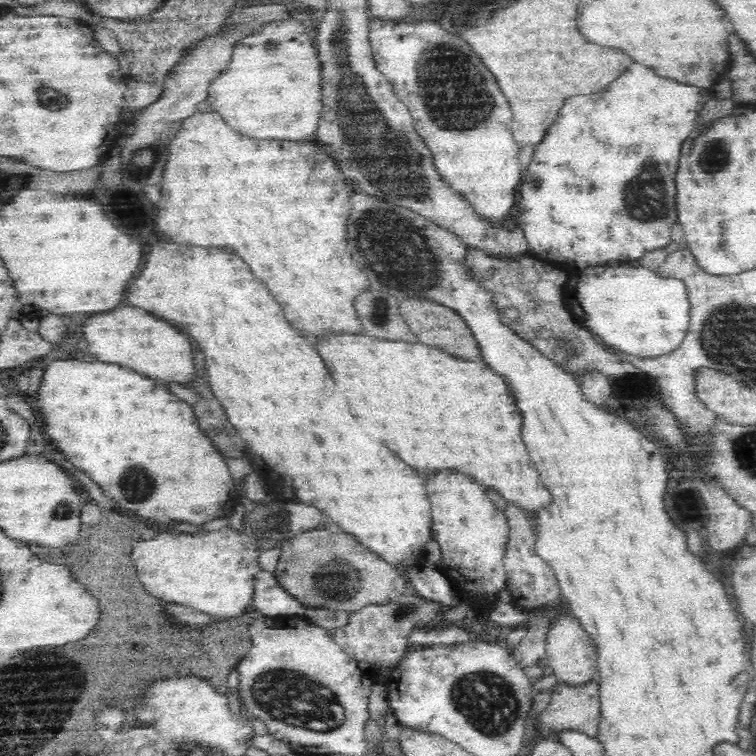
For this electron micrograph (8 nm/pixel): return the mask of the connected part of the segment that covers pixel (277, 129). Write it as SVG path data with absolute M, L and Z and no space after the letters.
M293 16L292 19L278 21L275 23L268 24L262 32L256 32L247 36L236 46L234 49L234 54L232 54L232 62L228 64L228 68L224 69L220 76L214 79L208 85L208 104L214 112L218 112L224 122L238 134L244 134L244 136L250 136L250 138L258 138L258 140L289 140L289 141L314 141L314 133L318 124L318 118L320 116L320 110L322 108L321 101L321 88L320 88L320 62L316 60L316 42L312 42L311 36L309 36L309 30L314 29L319 30L319 21L305 21L302 22L297 16Z

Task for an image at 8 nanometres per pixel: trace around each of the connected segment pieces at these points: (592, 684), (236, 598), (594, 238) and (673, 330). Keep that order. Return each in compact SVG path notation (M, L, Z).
M598 680L588 681L586 684L573 687L564 683L557 683L551 690L550 704L536 718L536 728L556 731L576 731L591 737L597 736L600 720L601 702L599 697Z
M228 526L222 530L210 532L196 532L196 534L182 534L182 532L158 532L156 538L134 542L130 552L130 559L136 562L136 575L140 582L152 596L164 600L166 604L180 604L194 610L200 610L212 616L240 616L251 606L253 597L253 576L262 572L258 565L259 548L254 539L244 535L241 531Z
M630 64L626 68L624 74L620 74L614 82L608 84L608 88L600 94L590 94L590 96L574 96L568 98L560 110L560 114L556 116L554 126L550 128L550 132L546 134L544 142L536 146L536 154L534 160L530 164L530 168L524 172L522 176L522 184L520 184L520 228L524 230L524 236L529 244L529 251L539 259L550 263L558 264L560 262L568 262L568 260L581 260L582 262L590 262L592 264L604 264L610 260L622 260L622 262L632 262L644 256L647 252L659 248L665 248L672 241L670 239L670 228L676 222L676 210L674 210L674 196L676 196L676 188L674 188L674 174L678 168L678 158L680 158L680 148L684 144L684 140L690 136L690 130L694 126L694 122L699 118L700 111L708 102L708 92L702 86L692 86L692 84L682 84L676 80L668 80L662 78L658 74L654 74L648 66L642 64Z
M594 266L565 286L562 297L572 316L616 352L656 358L676 350L684 340L690 309L681 280L658 276L644 266Z

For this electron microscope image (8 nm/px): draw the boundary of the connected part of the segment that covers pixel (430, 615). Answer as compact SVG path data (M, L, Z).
M412 592L398 596L390 604L376 606L370 604L367 607L350 613L350 624L342 628L334 629L330 635L338 643L342 650L364 666L371 667L386 665L386 667L395 667L399 660L410 650L408 636L414 630L414 626L424 626L436 618L436 614L444 612L444 606L438 602L432 602L420 595L414 595Z

